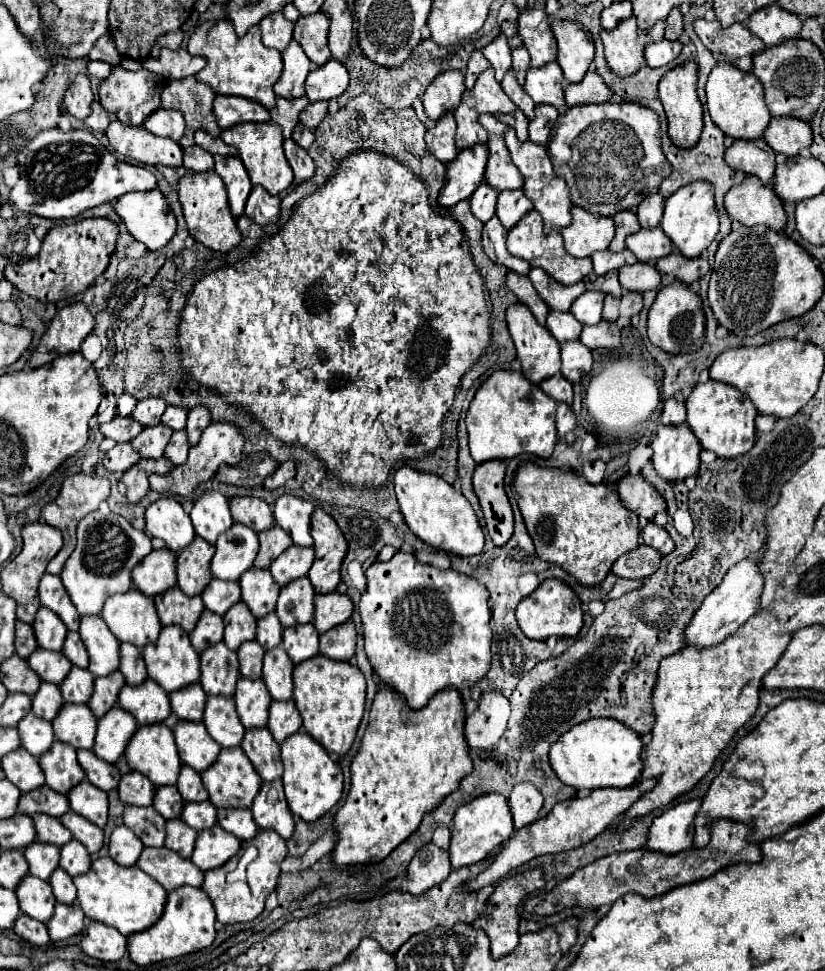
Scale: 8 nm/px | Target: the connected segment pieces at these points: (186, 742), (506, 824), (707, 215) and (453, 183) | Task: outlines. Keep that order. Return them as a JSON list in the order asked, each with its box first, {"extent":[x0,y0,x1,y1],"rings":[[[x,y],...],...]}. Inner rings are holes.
[{"extent":[174,721,222,771],"rings":[[[178,721],[174,727],[174,737],[180,759],[196,771],[208,769],[222,749],[220,745],[216,745],[216,741],[212,741],[212,737],[208,737],[208,731],[202,723]]]},{"extent":[450,793,512,869],"rings":[[[486,793],[480,795],[464,805],[454,815],[452,823],[452,839],[450,839],[450,861],[454,869],[460,869],[464,865],[478,863],[486,859],[496,847],[500,847],[504,841],[508,841],[512,833],[512,813],[508,809],[508,801],[500,797],[498,793]]]},{"extent":[660,181,718,257],"rings":[[[692,181],[684,185],[684,189],[678,189],[676,193],[672,193],[672,197],[666,199],[660,227],[684,257],[698,257],[714,241],[718,233],[718,211],[714,207],[714,187],[708,185],[706,181],[696,181],[696,183]]]},{"extent":[438,143,488,207],"rings":[[[484,143],[460,151],[458,157],[446,165],[446,179],[440,189],[438,203],[442,207],[452,207],[462,199],[470,199],[484,181],[486,161],[488,147]]]}]

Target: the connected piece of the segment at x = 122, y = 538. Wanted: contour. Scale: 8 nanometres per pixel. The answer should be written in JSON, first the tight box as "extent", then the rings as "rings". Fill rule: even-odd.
{"extent":[60,513,152,615],"rings":[[[88,513],[76,529],[76,549],[68,557],[60,579],[80,615],[98,615],[104,601],[114,593],[124,593],[132,587],[130,573],[138,561],[152,551],[150,537],[130,525],[128,519],[116,513]]]}

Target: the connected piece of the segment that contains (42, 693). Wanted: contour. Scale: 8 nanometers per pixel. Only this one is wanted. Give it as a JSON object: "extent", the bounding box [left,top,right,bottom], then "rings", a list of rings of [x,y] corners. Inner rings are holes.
{"extent":[32,681,64,721],"rings":[[[42,681],[36,695],[32,695],[32,713],[40,719],[52,721],[62,705],[64,699],[60,695],[60,689],[48,681]]]}

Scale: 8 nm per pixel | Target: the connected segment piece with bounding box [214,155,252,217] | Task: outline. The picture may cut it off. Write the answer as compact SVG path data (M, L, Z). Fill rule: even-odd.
M214 155L216 161L216 173L222 177L226 189L228 189L228 203L234 217L240 217L244 213L246 199L250 195L252 183L248 181L248 171L244 169L244 163L240 157L220 157Z

